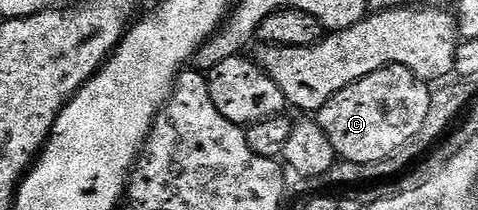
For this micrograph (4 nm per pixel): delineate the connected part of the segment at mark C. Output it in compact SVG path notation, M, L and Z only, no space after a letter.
M382 67L329 97L317 113L317 122L325 129L325 137L333 141L335 154L342 162L385 161L419 132L429 114L431 93L432 88L408 67Z

